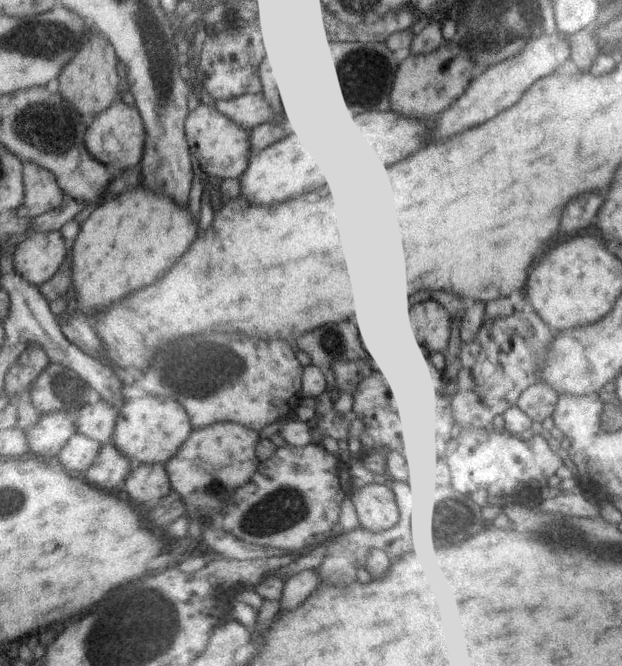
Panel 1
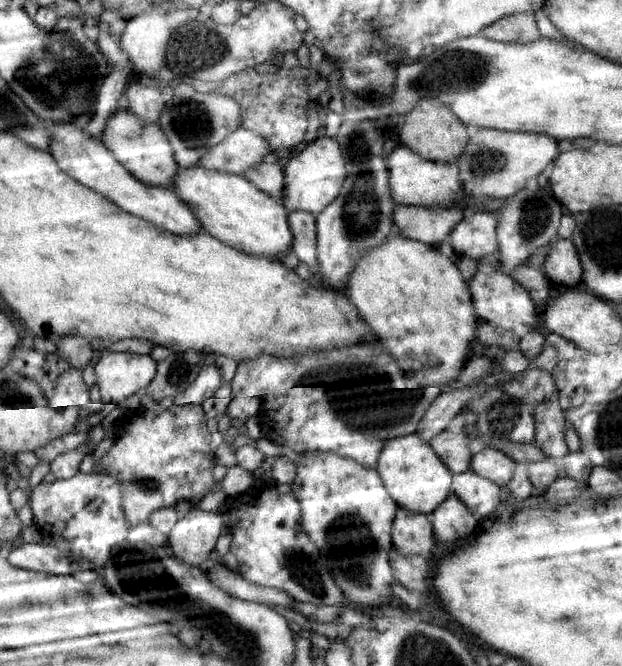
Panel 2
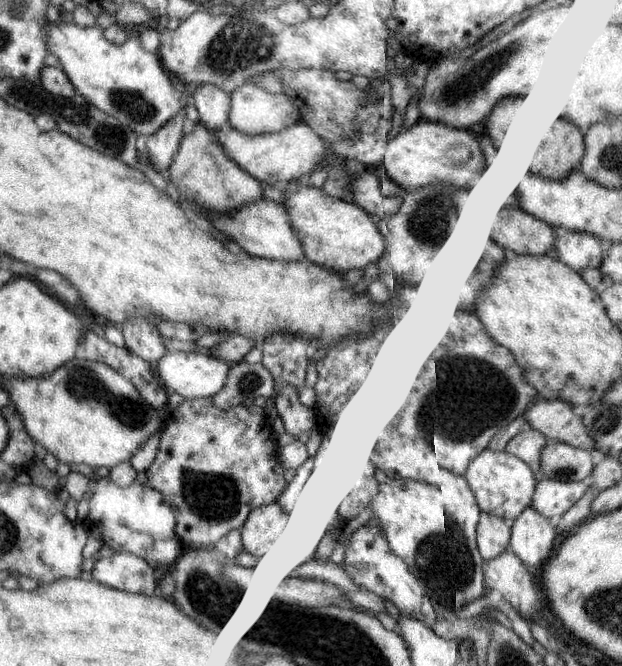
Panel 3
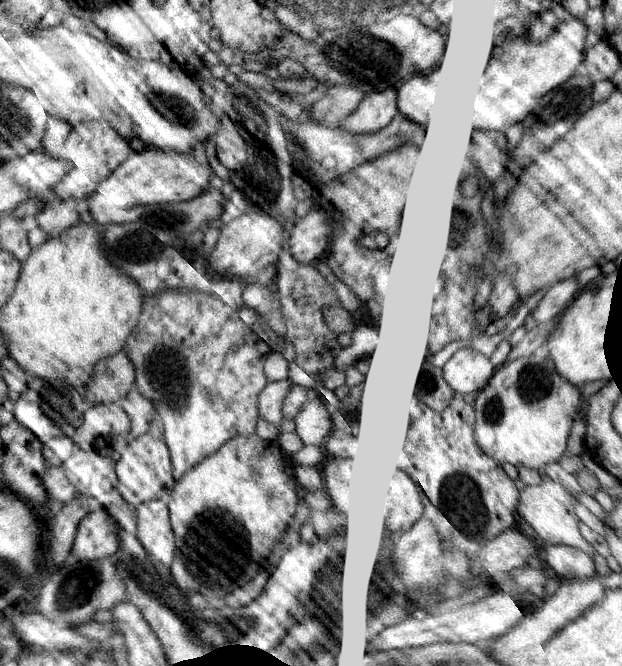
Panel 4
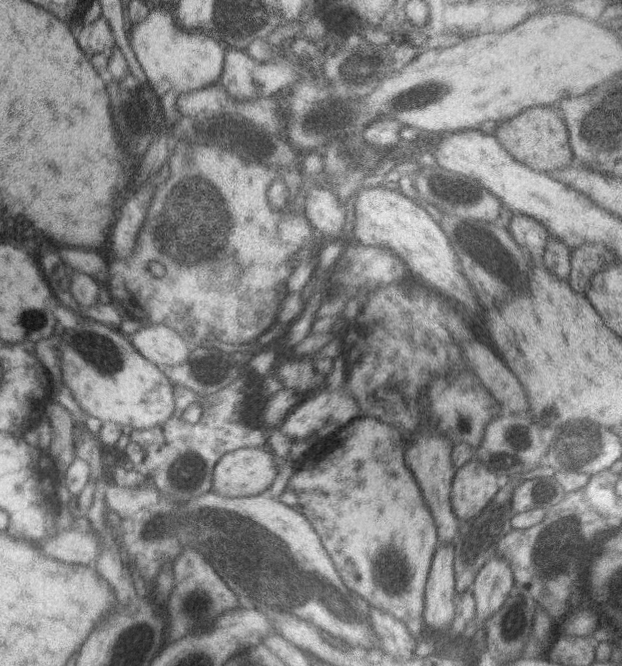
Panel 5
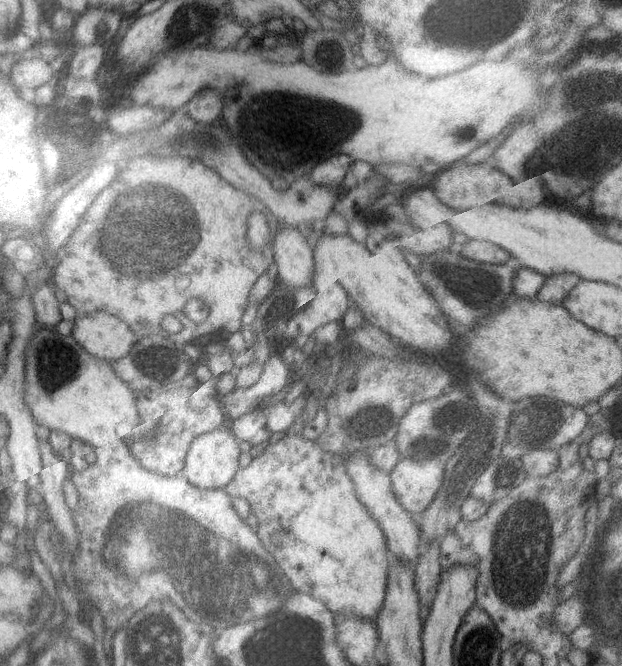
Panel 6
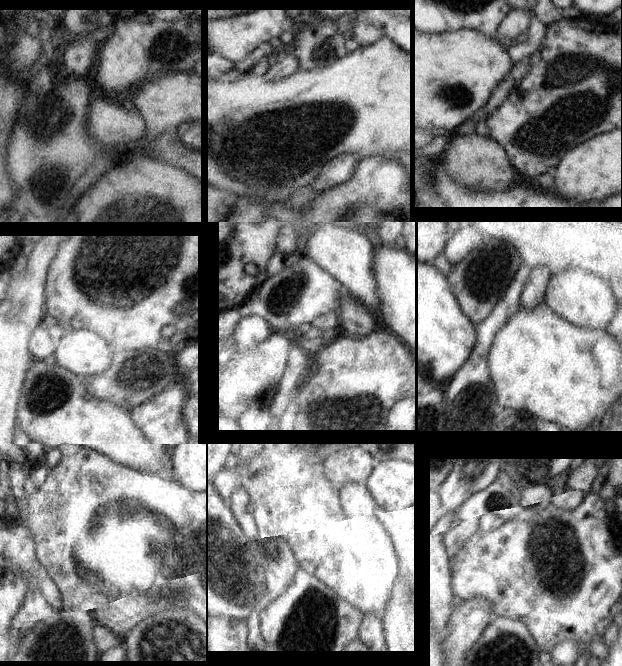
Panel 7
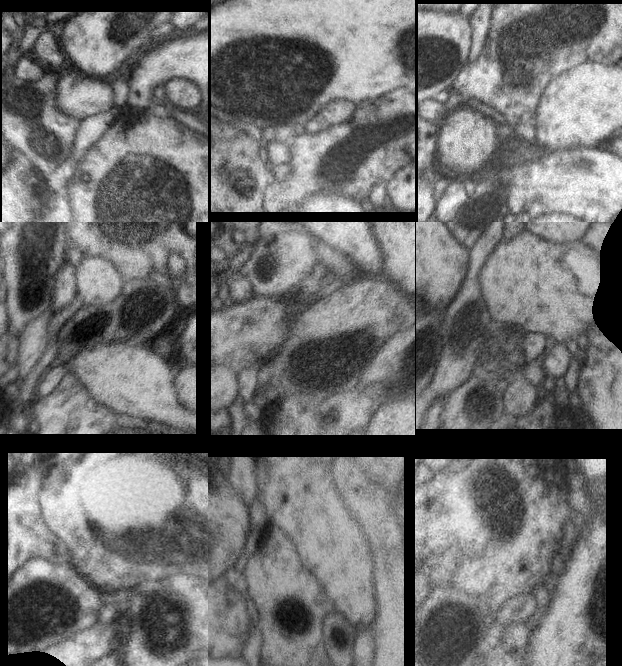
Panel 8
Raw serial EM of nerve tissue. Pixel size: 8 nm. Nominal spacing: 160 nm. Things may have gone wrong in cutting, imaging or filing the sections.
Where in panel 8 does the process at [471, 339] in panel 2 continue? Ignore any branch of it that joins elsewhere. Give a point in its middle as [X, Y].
[560, 290]

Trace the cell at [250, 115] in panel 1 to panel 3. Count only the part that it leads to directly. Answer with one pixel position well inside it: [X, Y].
[284, 157]

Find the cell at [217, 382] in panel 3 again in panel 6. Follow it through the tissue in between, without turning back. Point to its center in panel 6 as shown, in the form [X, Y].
[101, 336]

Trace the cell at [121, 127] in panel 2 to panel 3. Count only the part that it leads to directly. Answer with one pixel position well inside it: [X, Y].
[201, 171]

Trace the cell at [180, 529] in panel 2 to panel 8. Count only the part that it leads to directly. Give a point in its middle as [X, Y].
[215, 387]

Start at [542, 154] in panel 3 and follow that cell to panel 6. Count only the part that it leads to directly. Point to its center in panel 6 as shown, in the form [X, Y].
[474, 189]

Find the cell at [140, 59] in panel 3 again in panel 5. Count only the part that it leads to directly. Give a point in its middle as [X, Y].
[168, 57]

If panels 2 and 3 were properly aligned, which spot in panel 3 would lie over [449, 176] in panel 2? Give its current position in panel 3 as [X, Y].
[567, 172]

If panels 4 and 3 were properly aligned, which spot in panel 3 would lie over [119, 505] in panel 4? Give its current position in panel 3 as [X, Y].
[519, 528]

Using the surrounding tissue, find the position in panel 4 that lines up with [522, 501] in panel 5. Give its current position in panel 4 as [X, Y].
[94, 480]

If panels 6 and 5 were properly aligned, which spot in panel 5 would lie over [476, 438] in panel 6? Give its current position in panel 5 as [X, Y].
[524, 461]

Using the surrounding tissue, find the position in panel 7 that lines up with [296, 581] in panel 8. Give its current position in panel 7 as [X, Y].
[311, 607]

